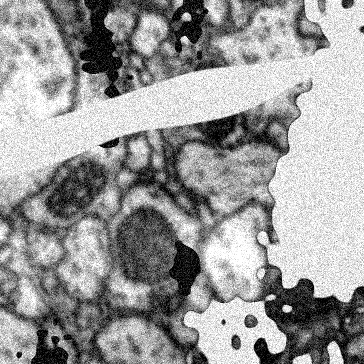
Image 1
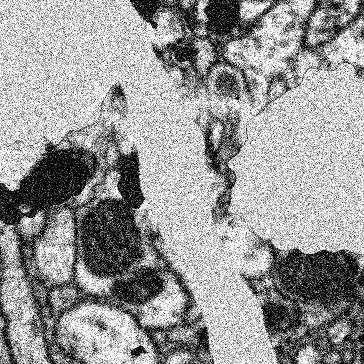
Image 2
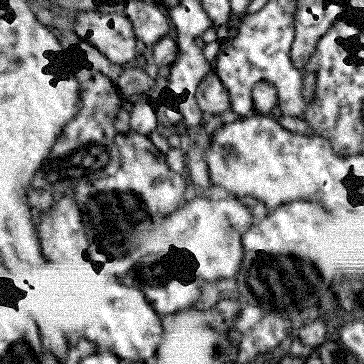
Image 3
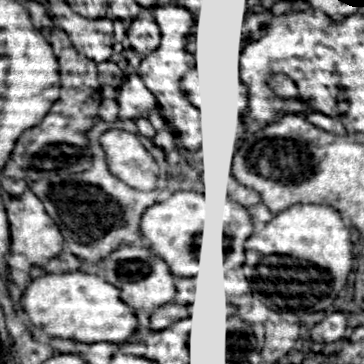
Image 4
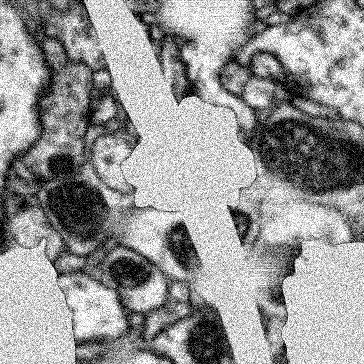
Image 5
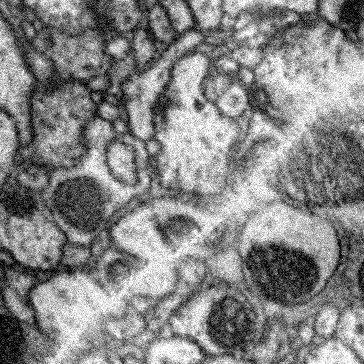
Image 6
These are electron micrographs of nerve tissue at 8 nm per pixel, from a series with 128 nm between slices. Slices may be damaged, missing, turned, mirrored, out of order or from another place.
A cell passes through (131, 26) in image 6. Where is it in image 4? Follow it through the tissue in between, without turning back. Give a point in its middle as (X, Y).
(92, 0)

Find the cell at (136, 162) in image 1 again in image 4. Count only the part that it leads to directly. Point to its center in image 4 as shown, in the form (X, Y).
(136, 98)

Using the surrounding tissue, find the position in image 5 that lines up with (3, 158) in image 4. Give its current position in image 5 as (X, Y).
(15, 168)

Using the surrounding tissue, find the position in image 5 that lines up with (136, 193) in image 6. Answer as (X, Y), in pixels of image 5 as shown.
(127, 192)

